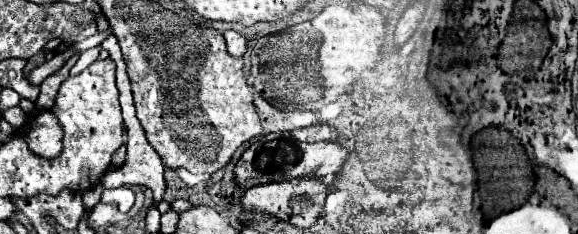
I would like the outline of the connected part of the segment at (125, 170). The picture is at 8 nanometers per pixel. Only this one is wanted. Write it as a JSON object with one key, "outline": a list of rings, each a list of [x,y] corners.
{"outline":[[[110,35],[104,41],[104,49],[110,53],[110,59],[116,63],[116,79],[118,79],[118,89],[120,89],[120,105],[122,105],[122,115],[124,115],[124,125],[128,131],[128,155],[124,165],[120,167],[120,171],[108,171],[102,179],[104,187],[122,187],[122,185],[144,185],[150,187],[154,193],[154,201],[162,201],[162,195],[166,191],[166,181],[164,181],[164,165],[160,161],[160,155],[150,147],[150,143],[144,137],[144,129],[140,125],[140,121],[136,119],[136,111],[134,111],[134,103],[132,103],[132,91],[130,91],[130,79],[126,75],[126,63],[122,59],[120,53],[120,45],[118,39],[114,35]]]}

